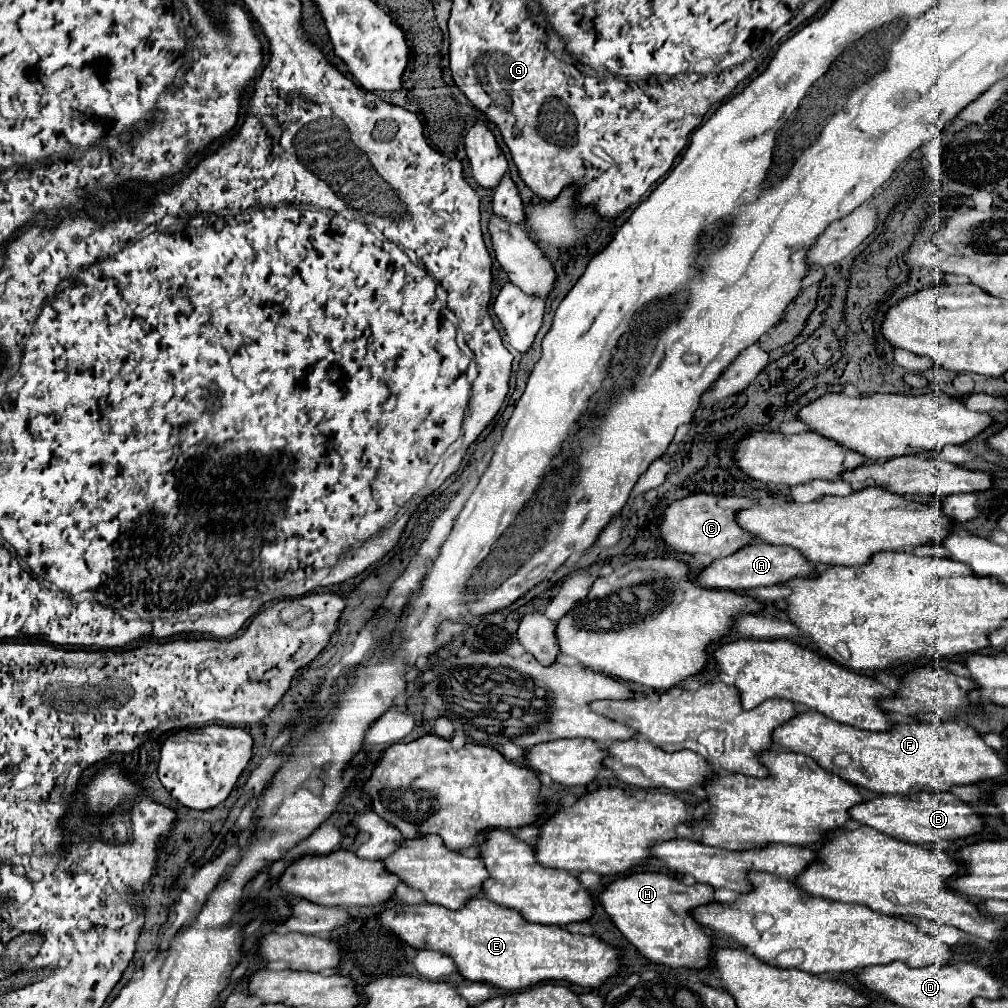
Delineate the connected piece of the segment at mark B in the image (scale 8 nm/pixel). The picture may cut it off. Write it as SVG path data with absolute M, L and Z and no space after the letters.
M918 792L910 796L898 794L882 794L872 800L864 800L850 808L850 820L862 822L880 830L888 836L894 836L904 842L922 844L922 842L940 842L940 840L956 840L982 830L984 820L962 800L958 800L950 792Z

